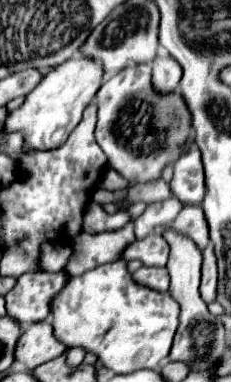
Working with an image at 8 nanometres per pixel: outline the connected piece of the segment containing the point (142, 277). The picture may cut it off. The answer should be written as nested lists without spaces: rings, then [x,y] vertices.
[[[140,267],[132,277],[138,285],[144,285],[156,291],[168,291],[170,279],[168,279],[166,267]]]

